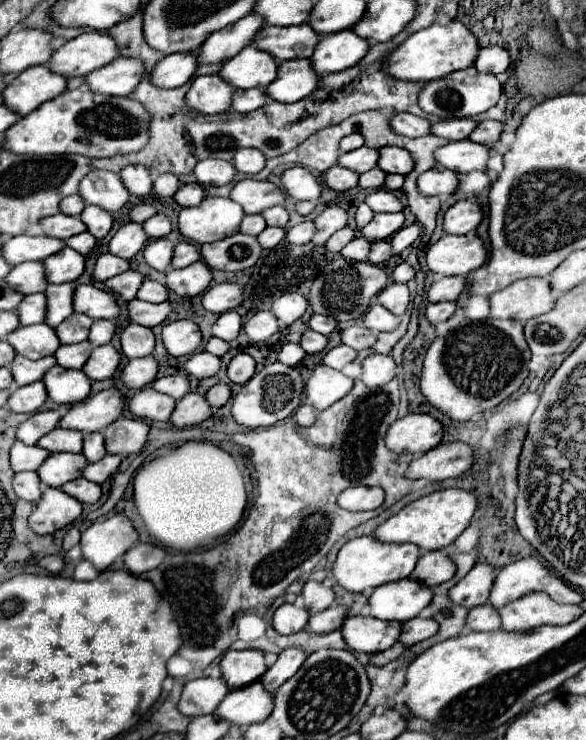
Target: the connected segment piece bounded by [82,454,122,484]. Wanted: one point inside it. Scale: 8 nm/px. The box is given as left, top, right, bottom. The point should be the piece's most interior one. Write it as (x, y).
(100, 471)

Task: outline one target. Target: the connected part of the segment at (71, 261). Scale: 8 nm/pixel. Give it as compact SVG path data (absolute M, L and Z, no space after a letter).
M64 246L58 254L52 254L50 258L44 260L44 272L48 284L74 282L84 272L84 256Z

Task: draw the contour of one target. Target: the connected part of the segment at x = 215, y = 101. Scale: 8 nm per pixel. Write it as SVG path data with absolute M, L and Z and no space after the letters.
M196 76L186 92L186 104L202 114L222 114L230 110L234 88L218 76Z

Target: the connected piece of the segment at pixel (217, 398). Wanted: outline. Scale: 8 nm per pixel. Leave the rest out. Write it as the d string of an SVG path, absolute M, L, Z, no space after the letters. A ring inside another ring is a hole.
M216 384L206 392L206 400L214 410L224 406L228 402L228 398L230 398L230 388L226 384Z

